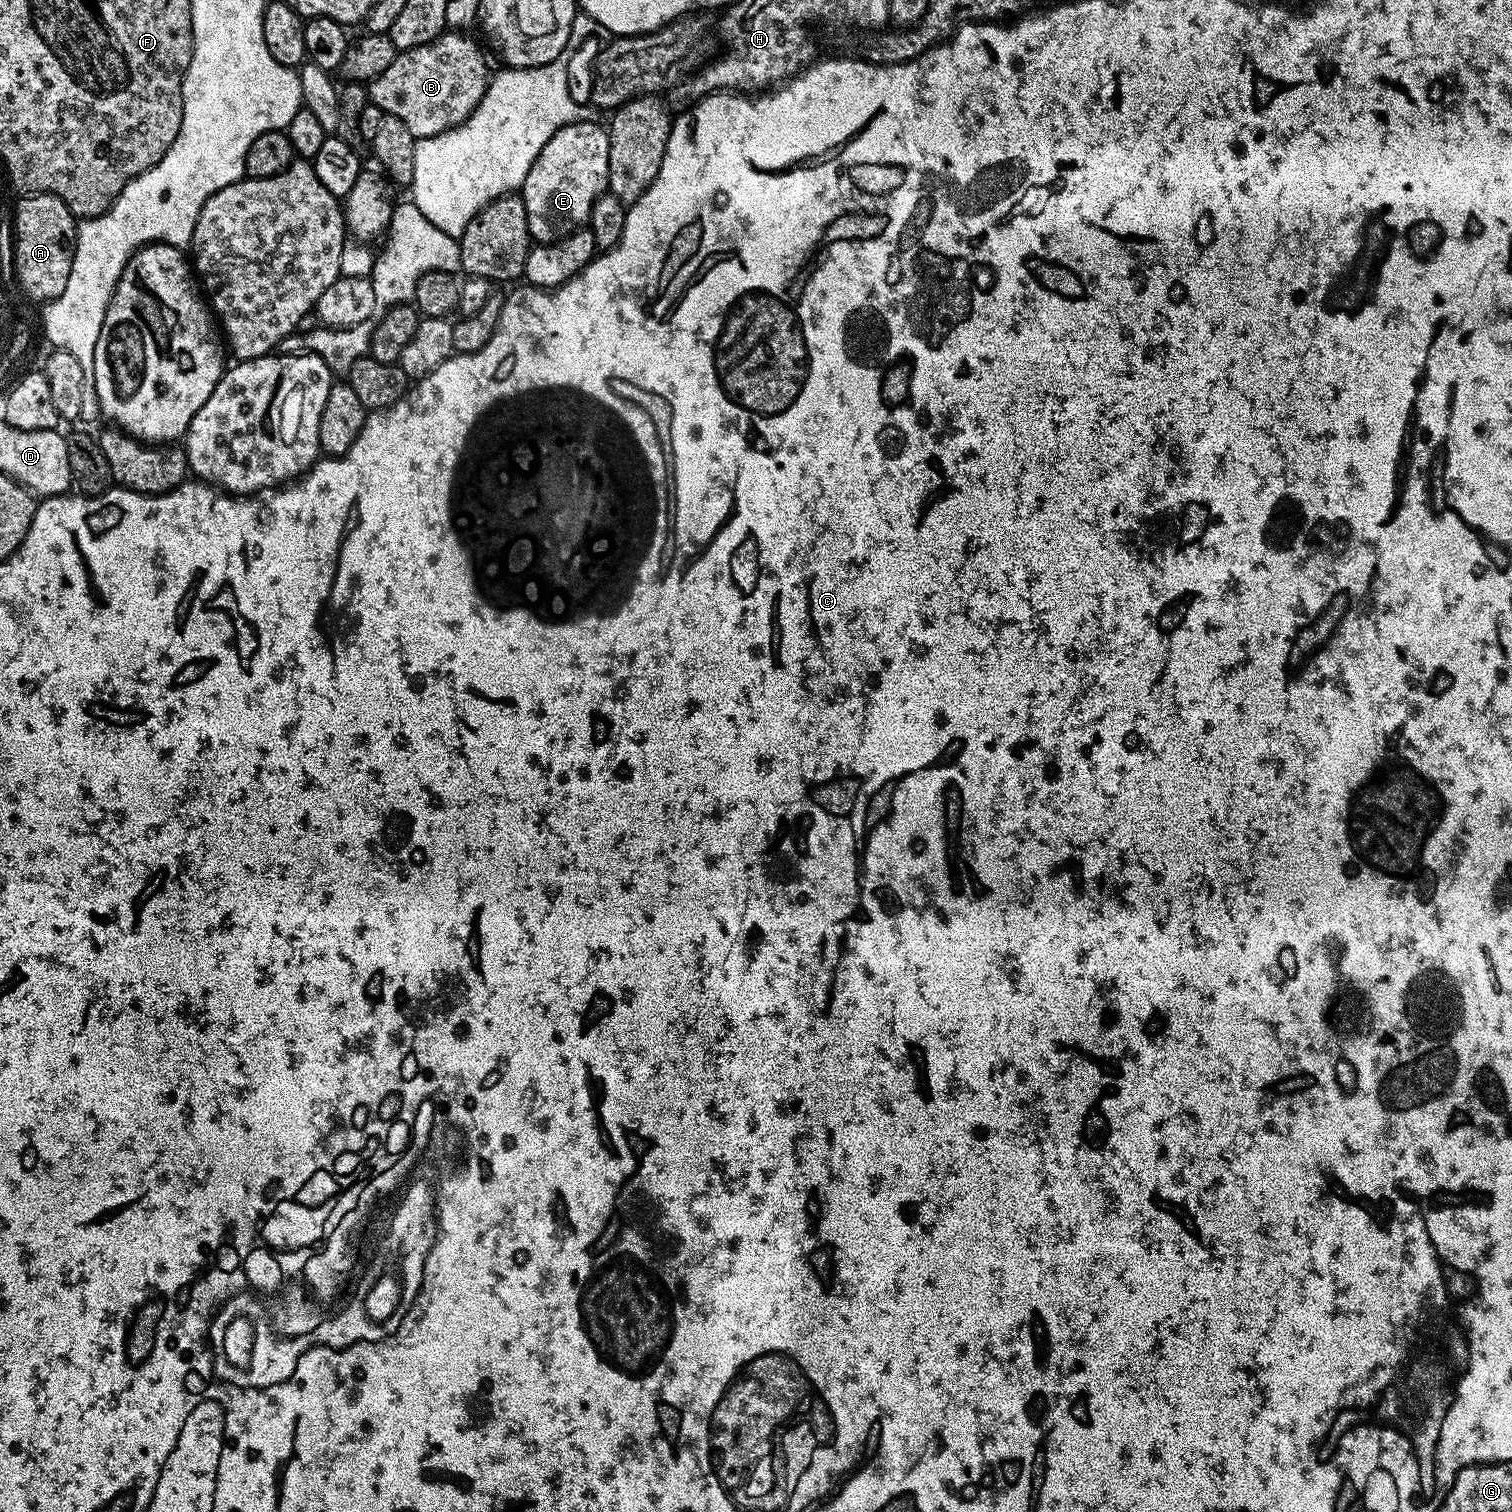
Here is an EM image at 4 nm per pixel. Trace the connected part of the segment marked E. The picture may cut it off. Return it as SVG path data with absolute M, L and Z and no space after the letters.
M587 118L562 126L562 130L542 146L524 185L518 189L518 195L524 199L528 232L533 241L550 244L587 225L594 202L608 186L609 154L607 131Z

